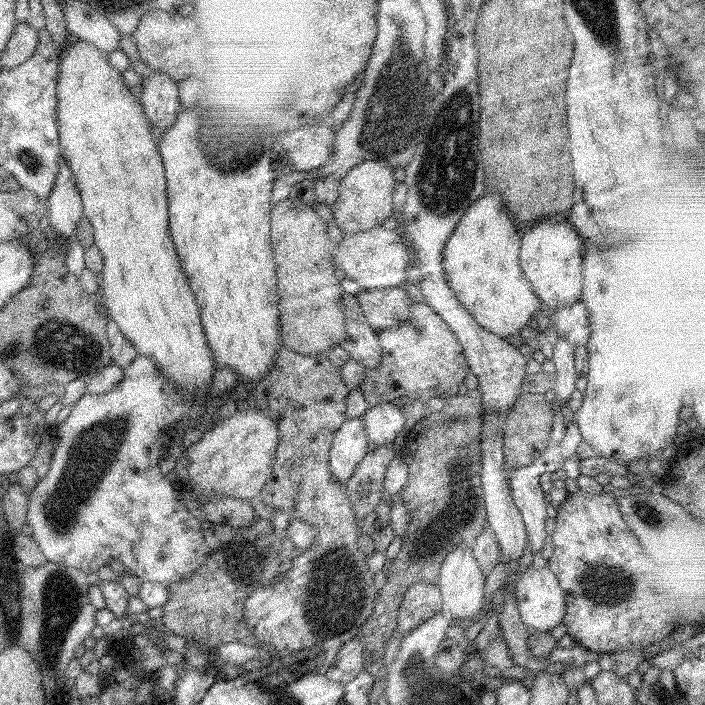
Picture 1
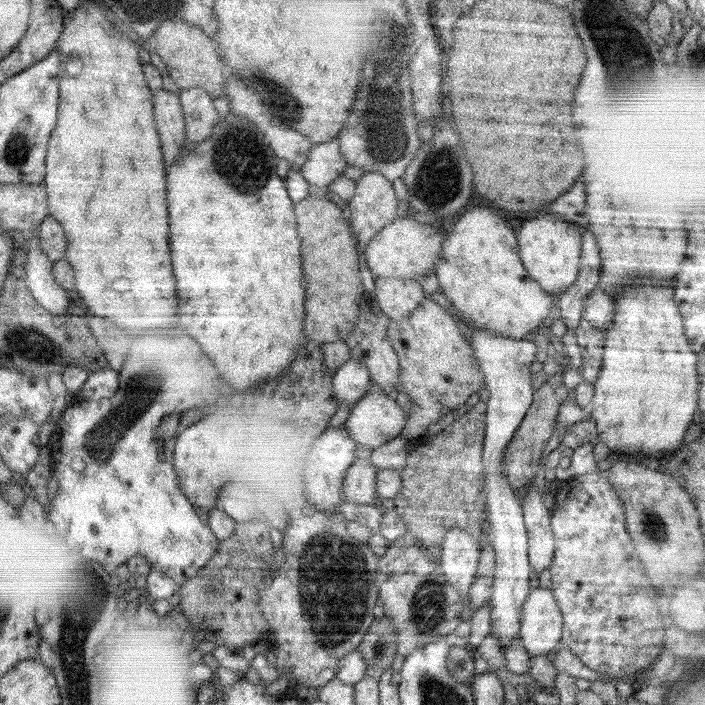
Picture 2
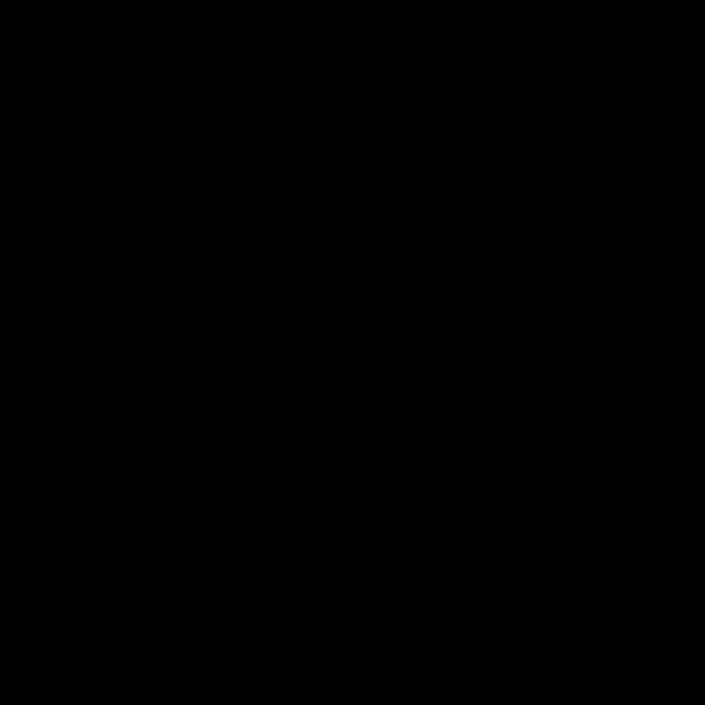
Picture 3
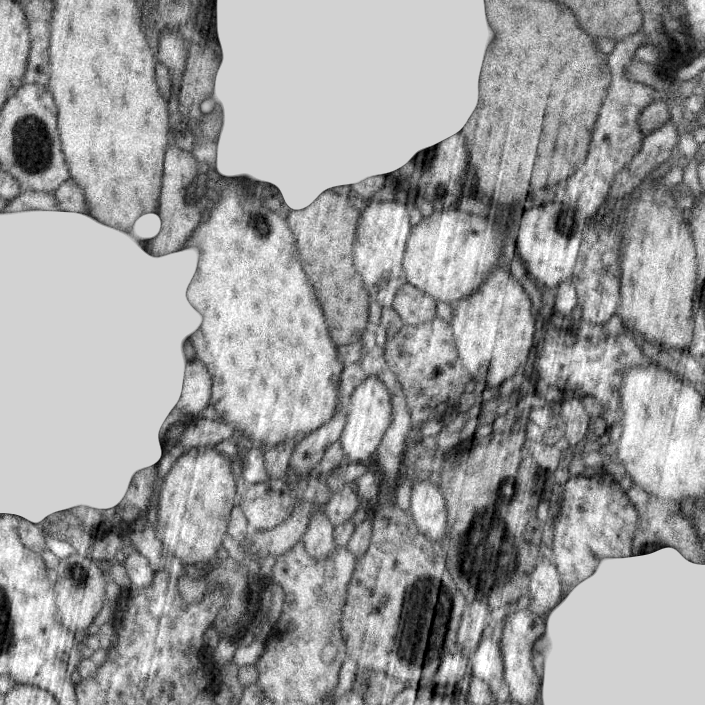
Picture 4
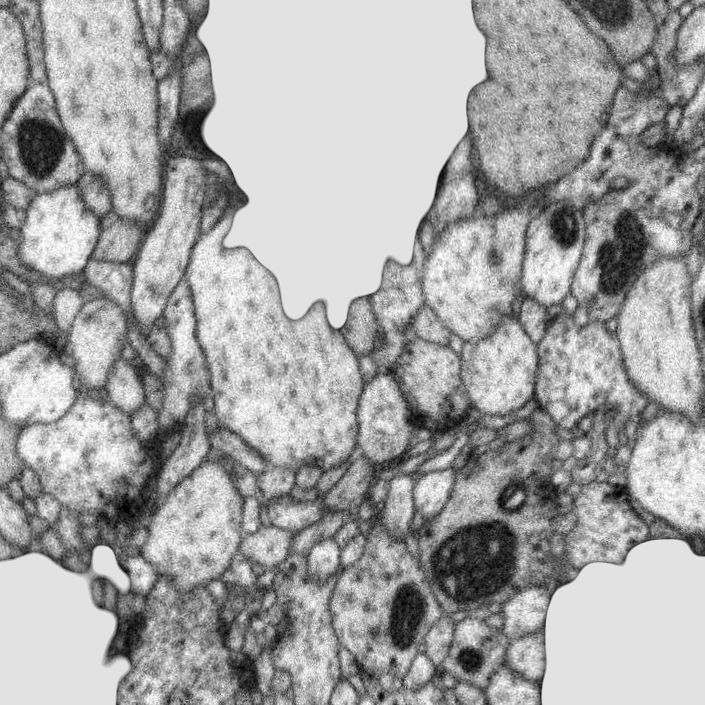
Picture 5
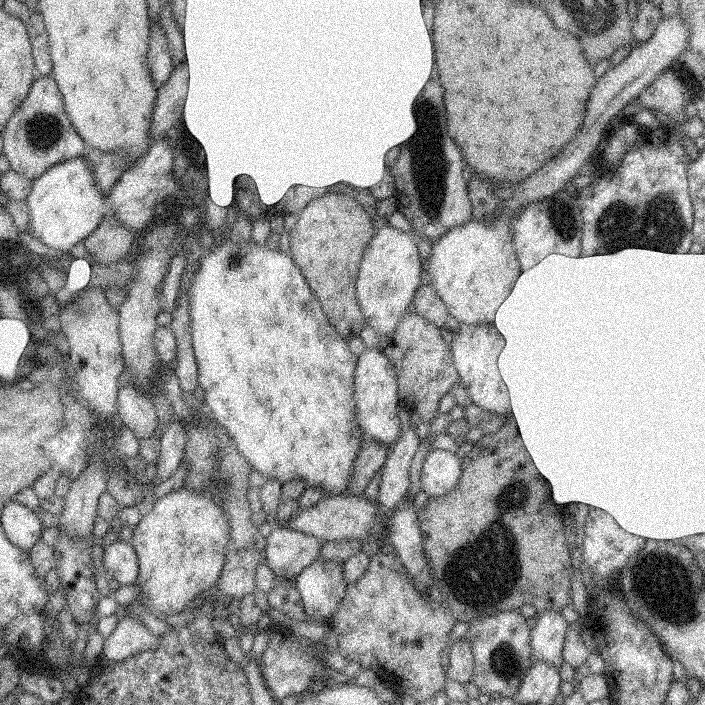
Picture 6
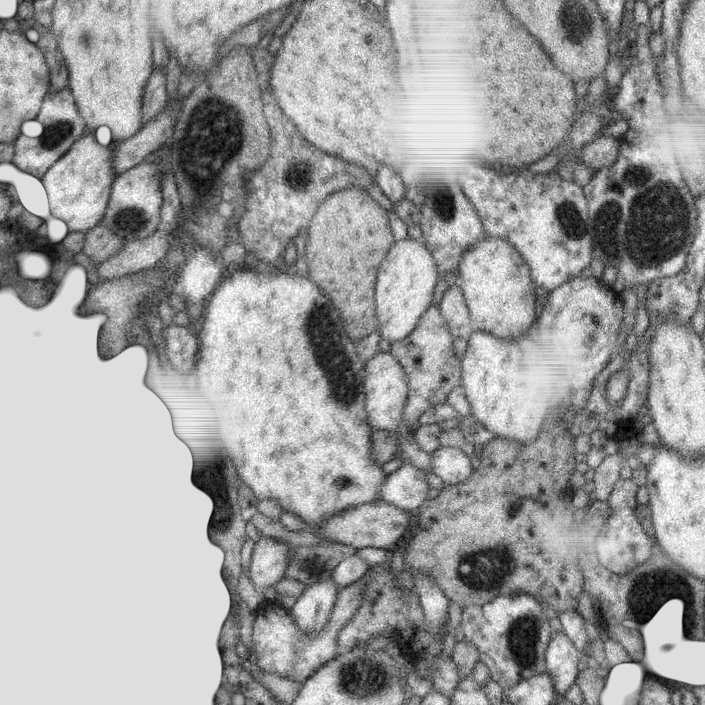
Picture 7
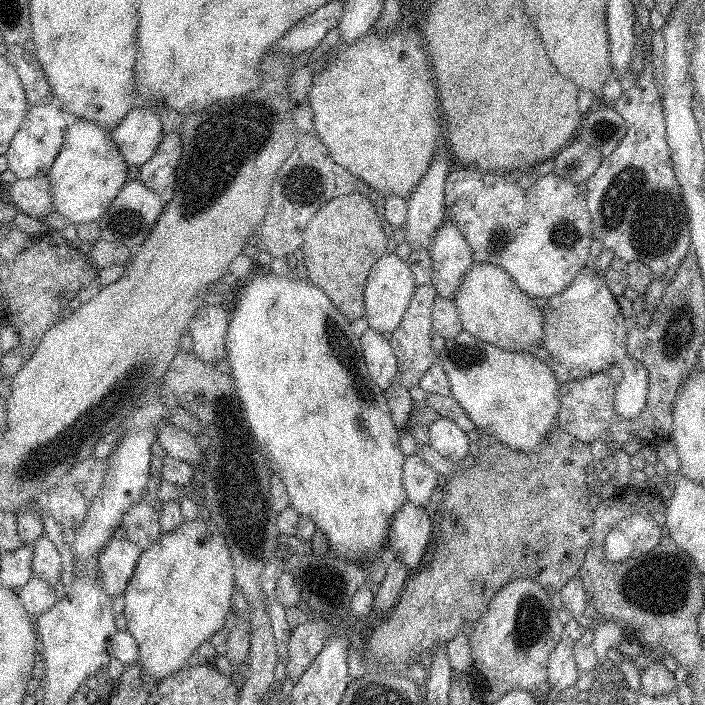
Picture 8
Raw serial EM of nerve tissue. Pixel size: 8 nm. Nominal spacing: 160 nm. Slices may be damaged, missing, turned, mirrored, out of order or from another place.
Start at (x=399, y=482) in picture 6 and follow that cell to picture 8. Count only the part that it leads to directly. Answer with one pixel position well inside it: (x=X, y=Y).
(x=418, y=477)

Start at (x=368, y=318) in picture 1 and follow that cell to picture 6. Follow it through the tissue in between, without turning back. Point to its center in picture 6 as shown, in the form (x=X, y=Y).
(x=427, y=303)

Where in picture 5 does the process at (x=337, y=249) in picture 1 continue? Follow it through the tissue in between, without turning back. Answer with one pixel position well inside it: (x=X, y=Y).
(x=471, y=281)

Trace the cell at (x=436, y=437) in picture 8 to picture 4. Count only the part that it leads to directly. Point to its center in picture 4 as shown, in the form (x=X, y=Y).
(x=428, y=509)

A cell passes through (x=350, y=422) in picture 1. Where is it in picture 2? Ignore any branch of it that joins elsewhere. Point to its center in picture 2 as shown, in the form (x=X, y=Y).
(x=327, y=458)

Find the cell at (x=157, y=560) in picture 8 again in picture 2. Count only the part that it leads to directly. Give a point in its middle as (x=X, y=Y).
(x=212, y=453)

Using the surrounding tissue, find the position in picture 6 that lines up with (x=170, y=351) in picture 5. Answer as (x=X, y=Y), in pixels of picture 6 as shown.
(x=162, y=355)

